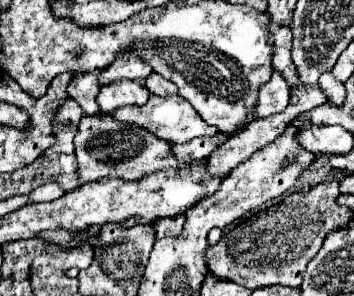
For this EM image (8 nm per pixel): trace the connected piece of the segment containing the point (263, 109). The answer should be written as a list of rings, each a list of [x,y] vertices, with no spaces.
[[[274,71],[272,79],[268,83],[262,85],[260,93],[258,93],[258,105],[254,107],[254,113],[246,115],[246,121],[242,121],[242,125],[248,125],[252,119],[262,119],[262,117],[270,117],[274,113],[282,113],[286,109],[290,101],[290,87],[286,83],[286,79]]]

